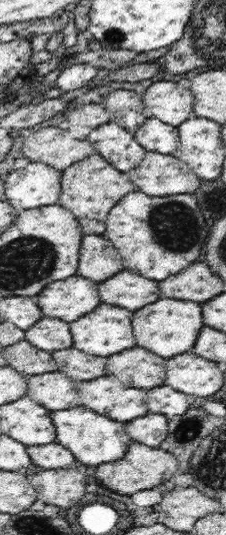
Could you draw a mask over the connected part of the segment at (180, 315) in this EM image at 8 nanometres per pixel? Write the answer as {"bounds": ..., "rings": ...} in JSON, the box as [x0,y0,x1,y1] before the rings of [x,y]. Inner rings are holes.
{"bounds":[132,298,204,358],"rings":[[[160,298],[158,302],[148,304],[148,306],[140,308],[138,312],[134,312],[132,326],[134,326],[134,336],[136,336],[138,346],[142,346],[162,358],[172,358],[188,352],[194,346],[196,336],[204,324],[202,324],[202,310],[198,304],[188,302],[188,300]]]}

